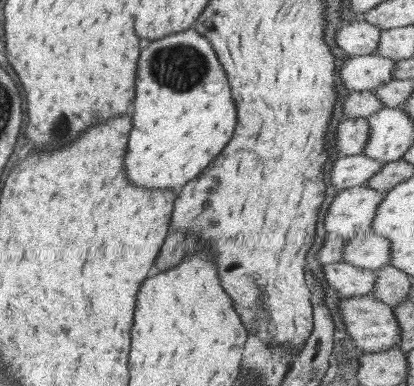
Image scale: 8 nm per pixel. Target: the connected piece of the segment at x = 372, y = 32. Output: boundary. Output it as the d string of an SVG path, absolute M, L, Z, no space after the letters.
M354 20L342 25L332 34L333 42L345 55L358 57L373 55L379 40L380 29L364 20Z

